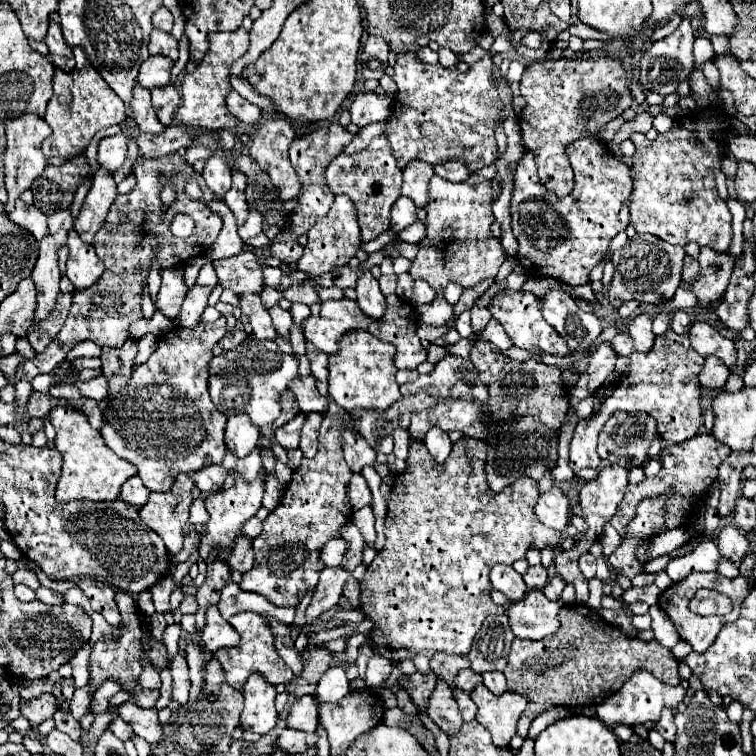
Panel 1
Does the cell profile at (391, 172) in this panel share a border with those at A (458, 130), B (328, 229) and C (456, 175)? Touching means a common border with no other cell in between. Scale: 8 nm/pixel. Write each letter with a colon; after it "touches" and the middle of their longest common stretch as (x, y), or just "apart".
A: touches (392, 152)
B: touches (355, 213)
C: apart

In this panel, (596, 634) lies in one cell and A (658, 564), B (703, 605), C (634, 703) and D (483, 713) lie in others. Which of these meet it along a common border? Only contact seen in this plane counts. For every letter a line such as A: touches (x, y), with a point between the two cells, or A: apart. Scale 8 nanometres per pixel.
A: apart
B: apart
C: touches (629, 678)
D: touches (525, 707)

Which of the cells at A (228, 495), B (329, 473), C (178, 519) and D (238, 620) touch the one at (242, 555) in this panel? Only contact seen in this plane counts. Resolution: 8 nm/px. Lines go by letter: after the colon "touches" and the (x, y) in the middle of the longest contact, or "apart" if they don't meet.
A: touches (233, 546)
B: touches (254, 557)
C: apart
D: apart

